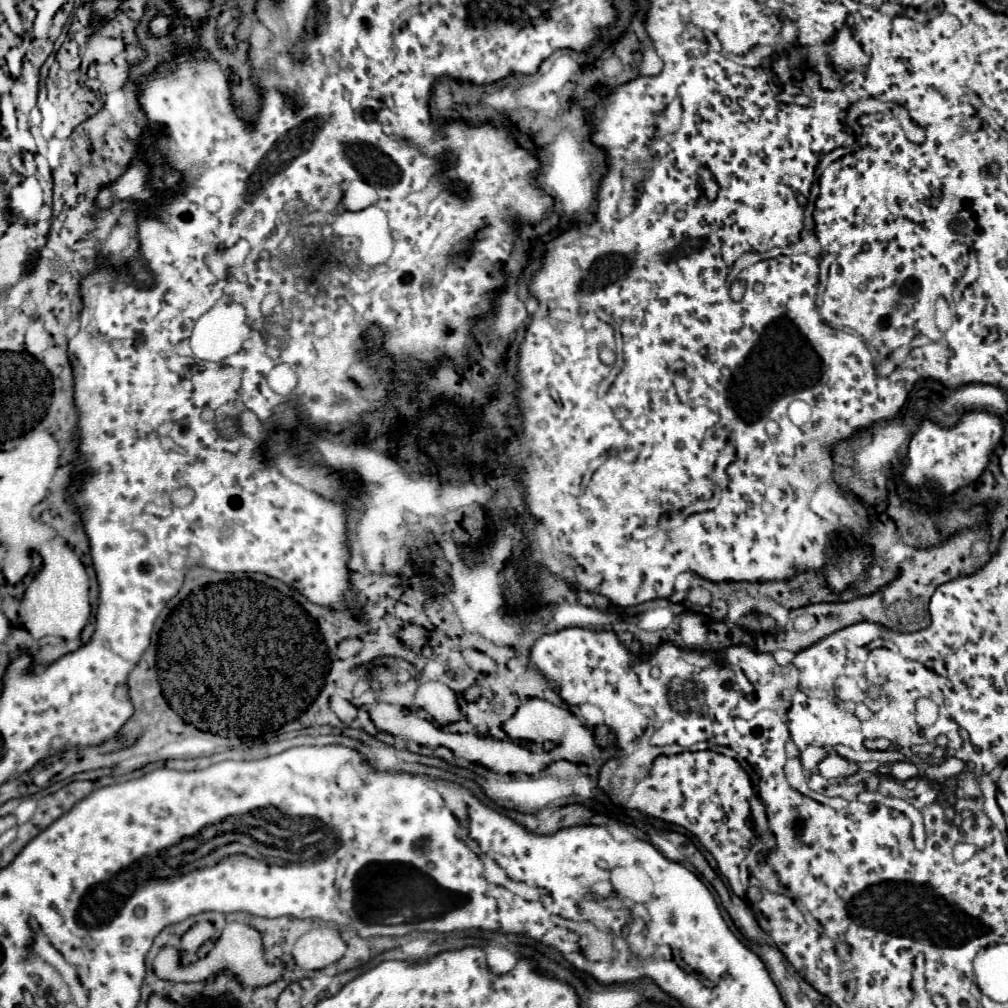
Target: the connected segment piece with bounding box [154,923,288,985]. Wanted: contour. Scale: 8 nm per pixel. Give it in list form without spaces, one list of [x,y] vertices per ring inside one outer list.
[[[242,923],[226,925],[216,947],[206,957],[198,959],[196,963],[180,965],[178,951],[172,947],[164,947],[154,959],[154,973],[160,979],[172,979],[172,983],[214,983],[212,979],[218,971],[230,971],[236,977],[240,975],[240,981],[246,985],[268,985],[268,983],[276,981],[278,977],[284,977],[288,973],[282,961],[278,961],[278,963],[268,961],[262,935],[254,927],[242,925]]]

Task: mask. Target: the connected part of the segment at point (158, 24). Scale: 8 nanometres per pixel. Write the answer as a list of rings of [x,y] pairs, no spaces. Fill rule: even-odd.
[[[156,17],[150,23],[150,33],[154,33],[154,35],[166,35],[170,23],[172,23],[172,17]]]

